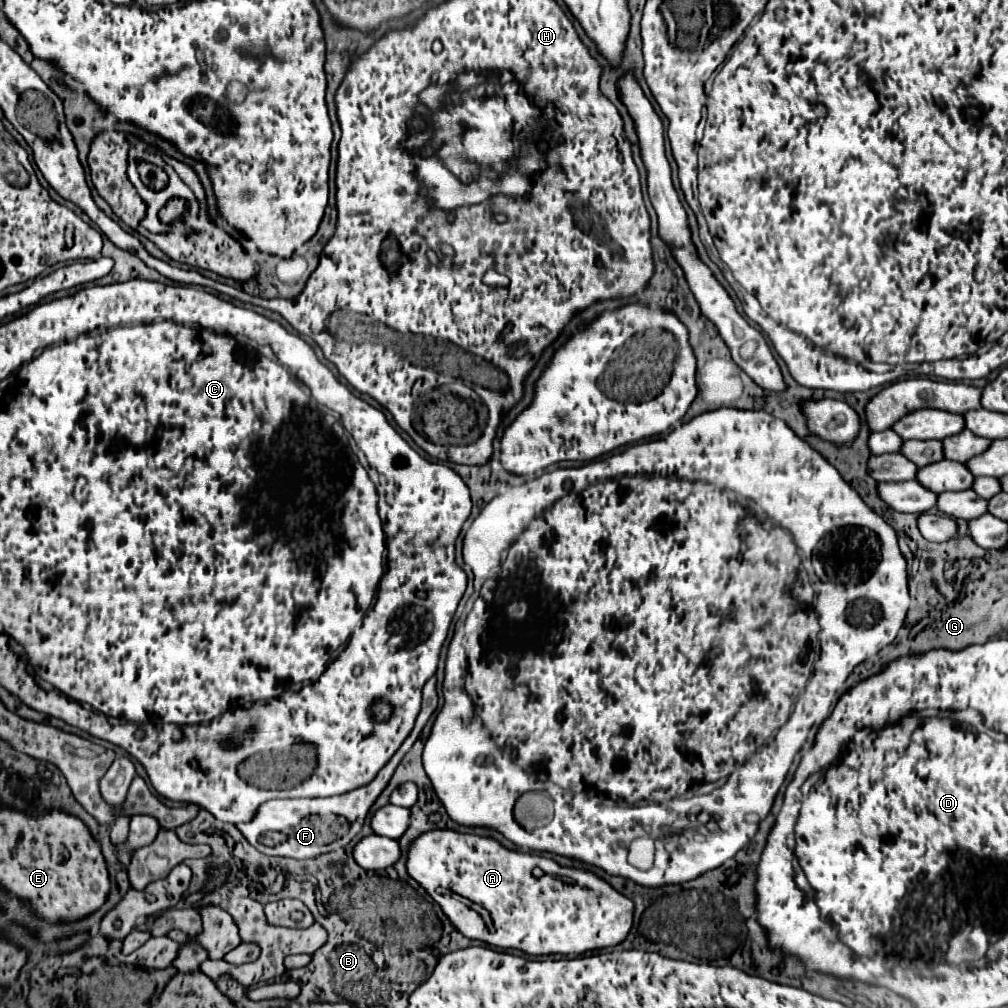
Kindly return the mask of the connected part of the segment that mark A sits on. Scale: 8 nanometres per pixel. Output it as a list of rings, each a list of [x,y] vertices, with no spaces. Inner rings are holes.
[[[452,829],[422,833],[408,847],[406,871],[422,889],[426,889],[426,893],[440,905],[452,927],[464,937],[478,939],[500,949],[518,949],[534,957],[554,954],[577,957],[589,951],[603,951],[606,947],[622,943],[634,921],[634,903],[594,873],[562,867],[542,855],[510,851],[496,839],[474,833],[458,833]],[[534,867],[546,871],[546,877],[532,877]],[[548,875],[570,877],[572,883],[562,883]],[[538,887],[542,887],[542,895],[536,893]],[[436,889],[444,889],[450,895],[438,895]],[[458,897],[482,905],[490,913],[496,931],[488,933],[484,923],[474,917],[476,913],[472,913],[472,909],[468,909]]]

